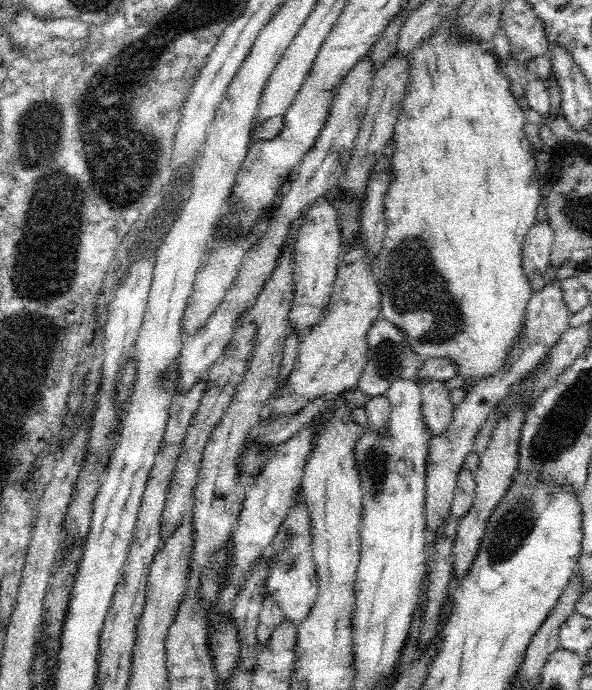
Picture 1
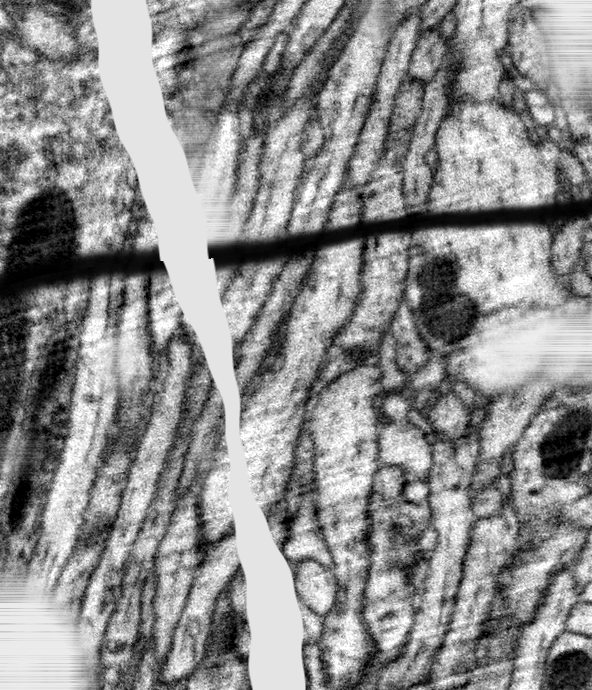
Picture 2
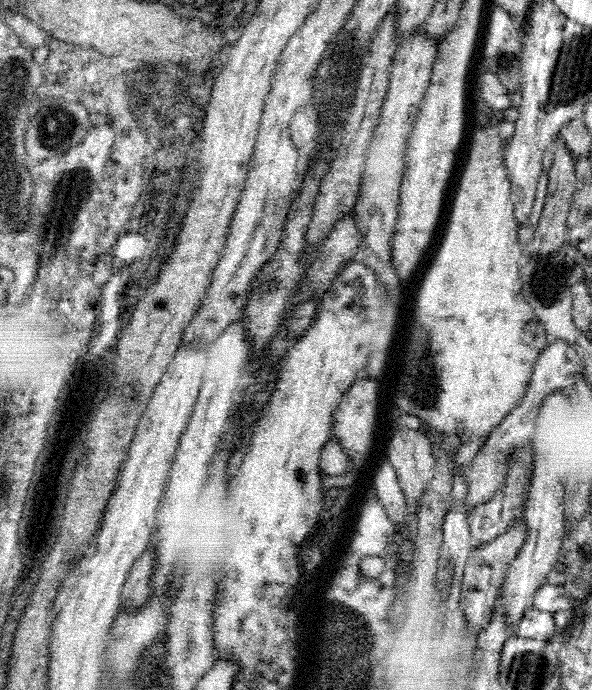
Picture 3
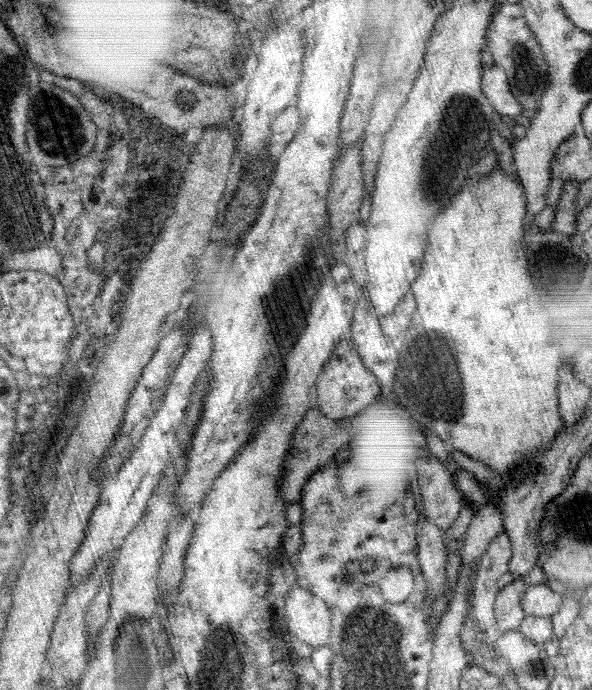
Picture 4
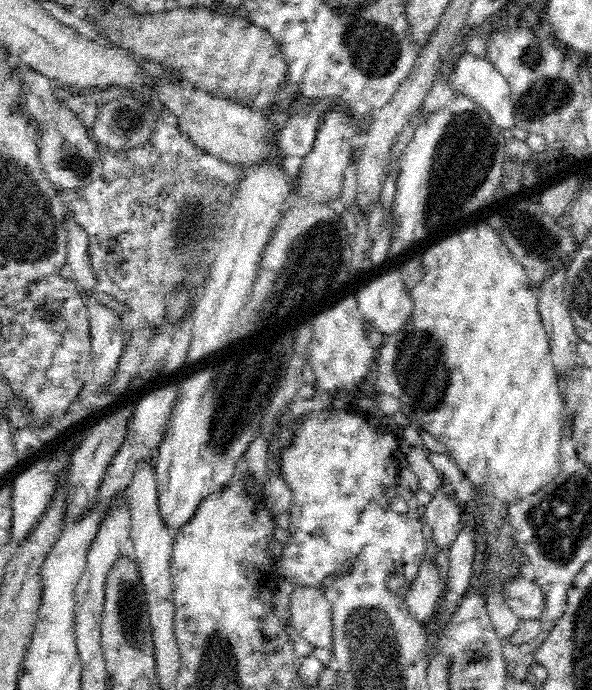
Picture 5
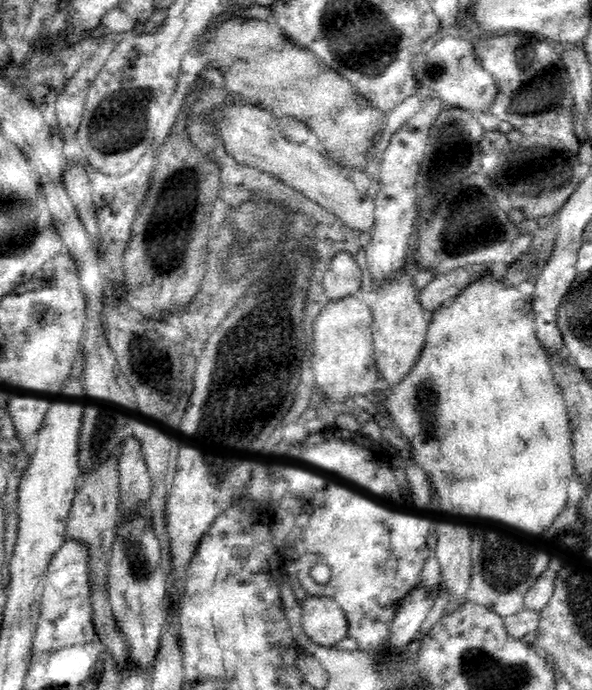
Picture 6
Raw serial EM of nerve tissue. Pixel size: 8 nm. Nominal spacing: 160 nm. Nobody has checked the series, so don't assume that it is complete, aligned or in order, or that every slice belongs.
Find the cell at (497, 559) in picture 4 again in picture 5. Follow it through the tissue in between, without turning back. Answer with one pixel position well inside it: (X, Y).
(480, 683)

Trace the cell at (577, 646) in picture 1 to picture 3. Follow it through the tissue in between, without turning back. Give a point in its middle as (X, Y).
(537, 625)

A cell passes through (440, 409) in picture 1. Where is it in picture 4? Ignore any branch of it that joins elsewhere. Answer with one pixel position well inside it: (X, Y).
(443, 503)

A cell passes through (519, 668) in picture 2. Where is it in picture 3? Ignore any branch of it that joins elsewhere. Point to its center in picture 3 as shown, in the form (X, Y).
(544, 515)

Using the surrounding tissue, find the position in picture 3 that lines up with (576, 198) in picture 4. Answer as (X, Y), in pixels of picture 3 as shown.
(561, 194)

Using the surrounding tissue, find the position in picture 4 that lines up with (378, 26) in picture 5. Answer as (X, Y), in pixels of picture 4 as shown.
(372, 15)

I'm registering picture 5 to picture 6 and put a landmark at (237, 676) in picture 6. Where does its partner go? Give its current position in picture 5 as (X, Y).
(230, 679)

